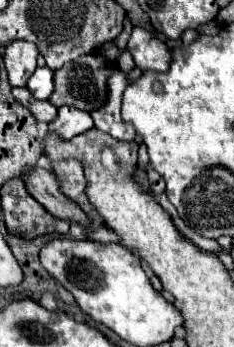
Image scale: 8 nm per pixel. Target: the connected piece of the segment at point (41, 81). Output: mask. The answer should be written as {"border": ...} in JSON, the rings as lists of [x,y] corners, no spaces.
{"border":[[[45,66],[45,68],[37,68],[35,74],[29,78],[27,82],[27,88],[29,92],[37,98],[37,100],[47,100],[55,88],[55,82],[53,82],[53,72]]]}

